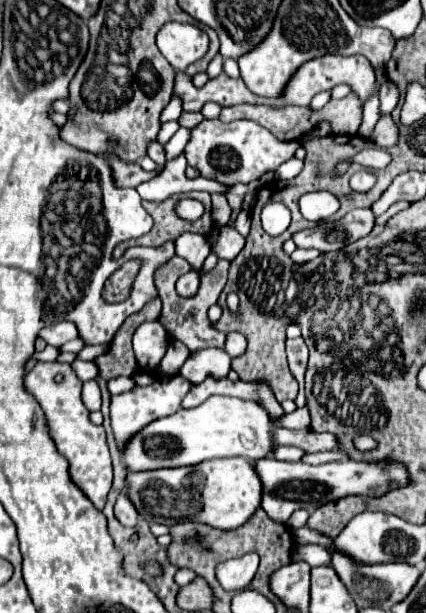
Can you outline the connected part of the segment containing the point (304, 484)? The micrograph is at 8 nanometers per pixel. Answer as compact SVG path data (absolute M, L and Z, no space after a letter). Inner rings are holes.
M260 458L254 462L254 470L262 482L262 508L276 522L288 522L294 510L306 508L314 512L322 504L328 504L336 498L344 498L350 494L360 496L380 496L396 486L404 486L408 482L408 474L404 466L396 464L366 464L366 462L330 462L320 466L308 466L304 462L280 462L274 458Z

